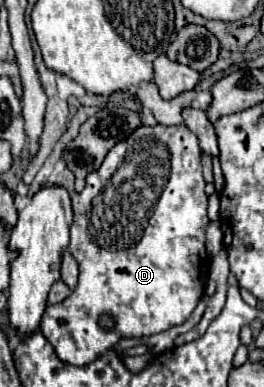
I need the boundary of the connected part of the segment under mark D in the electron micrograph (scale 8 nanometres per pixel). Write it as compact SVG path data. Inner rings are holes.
M156 124L156 126L138 126L128 138L124 138L122 142L118 142L104 158L102 166L94 172L90 172L86 176L86 186L82 192L76 192L74 190L74 174L66 168L58 174L56 186L68 190L70 194L70 200L72 200L72 212L74 212L74 220L72 220L72 226L70 226L70 244L68 244L68 252L74 256L76 264L78 264L78 286L76 290L72 290L72 294L60 302L60 304L52 304L46 308L44 316L42 316L42 334L44 338L54 346L54 352L56 356L62 360L62 362L68 362L72 366L86 366L90 362L94 362L98 356L102 356L104 352L108 352L112 346L118 344L120 338L142 338L142 336L152 336L152 334L158 334L158 332L164 332L172 326L178 326L178 324L184 324L190 314L194 312L196 304L200 302L202 294L204 294L204 288L206 288L206 280L208 280L208 272L210 272L210 254L204 246L206 242L206 228L208 228L208 214L206 214L206 208L208 208L208 196L204 192L204 178L202 178L202 150L198 146L198 138L196 134L188 128L188 126L164 126L164 124ZM106 312L106 314L112 314L116 318L116 328L106 332L104 328L100 328L98 324L98 318L100 314Z

